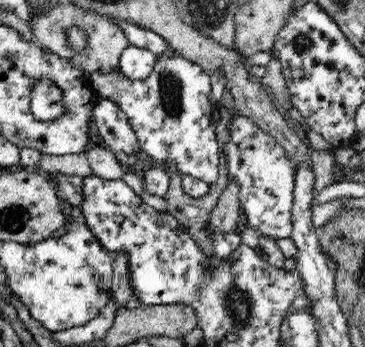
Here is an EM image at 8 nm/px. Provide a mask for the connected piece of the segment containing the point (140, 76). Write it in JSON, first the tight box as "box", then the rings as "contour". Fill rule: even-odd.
{"box":[117,45,155,80],"contour":[[[130,45],[123,50],[117,69],[130,80],[144,80],[154,70],[155,62],[155,53]]]}

